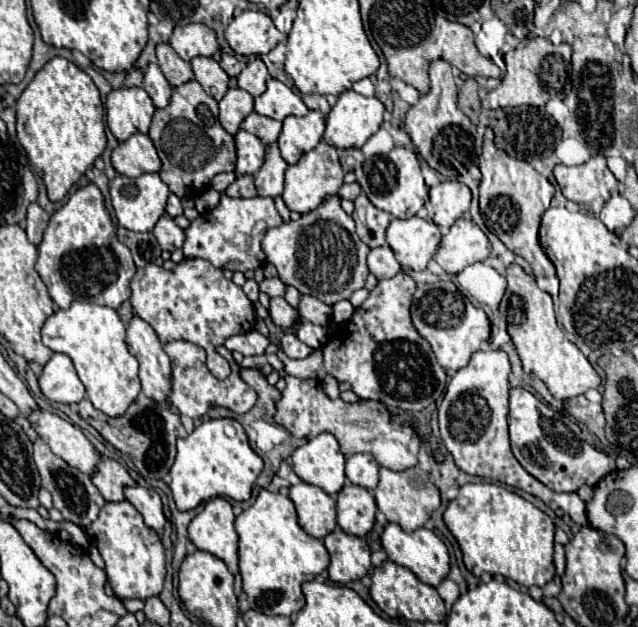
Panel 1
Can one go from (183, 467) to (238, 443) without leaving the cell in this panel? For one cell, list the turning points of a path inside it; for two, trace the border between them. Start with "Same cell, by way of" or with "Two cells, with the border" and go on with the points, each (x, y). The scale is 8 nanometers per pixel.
Same cell, by way of (204, 448)

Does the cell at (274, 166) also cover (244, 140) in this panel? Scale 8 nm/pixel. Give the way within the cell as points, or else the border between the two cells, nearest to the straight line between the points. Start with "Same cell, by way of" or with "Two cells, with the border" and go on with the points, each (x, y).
Two cells, with the border (254, 175), (264, 165), (267, 154), (267, 147)

